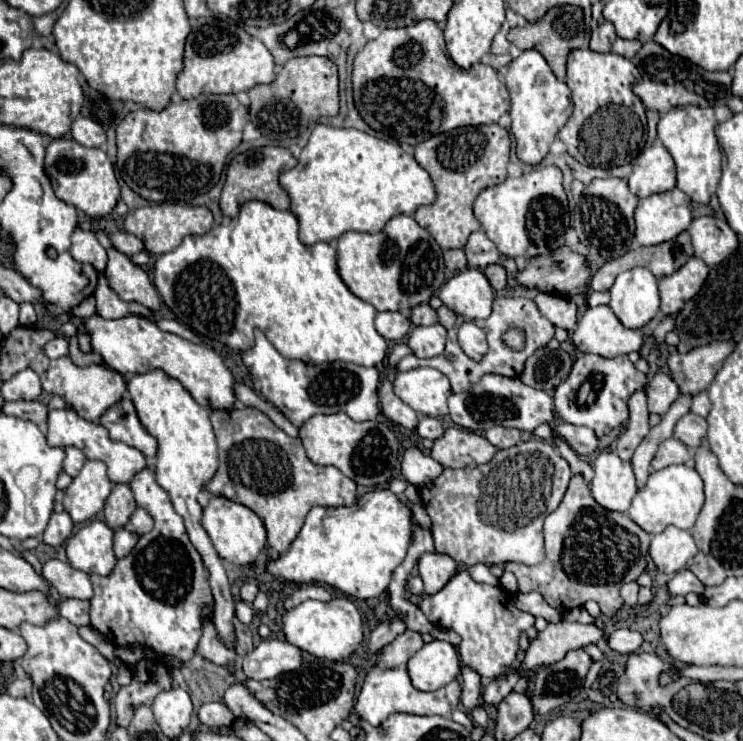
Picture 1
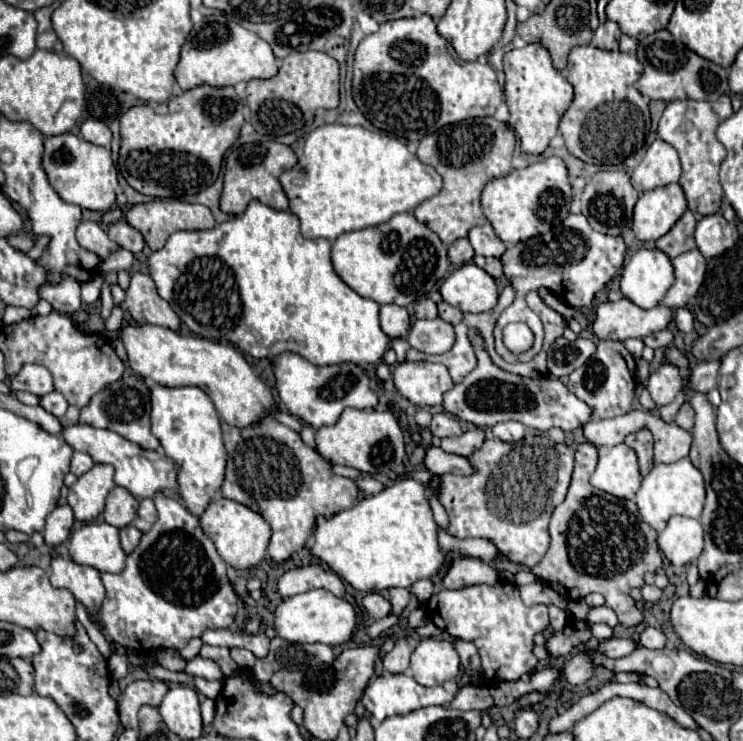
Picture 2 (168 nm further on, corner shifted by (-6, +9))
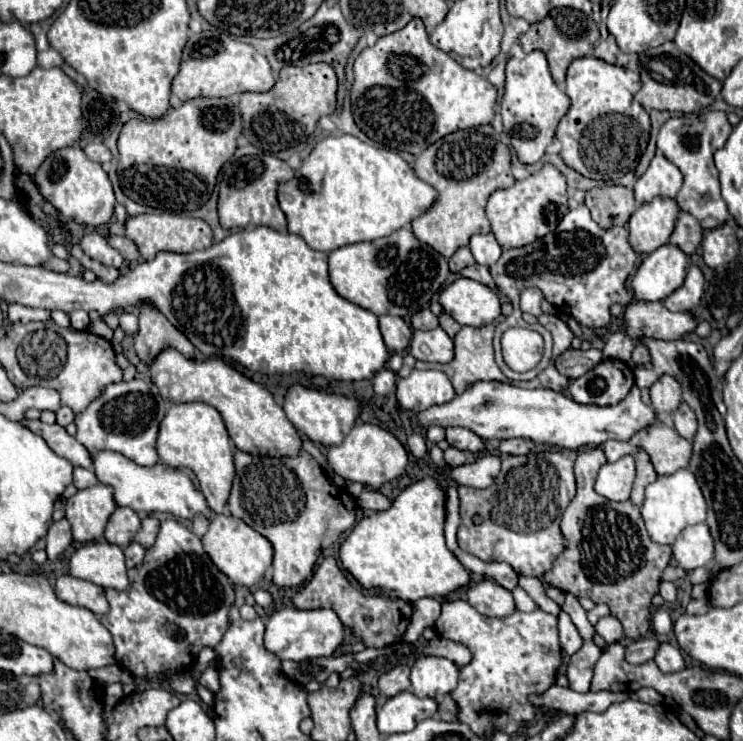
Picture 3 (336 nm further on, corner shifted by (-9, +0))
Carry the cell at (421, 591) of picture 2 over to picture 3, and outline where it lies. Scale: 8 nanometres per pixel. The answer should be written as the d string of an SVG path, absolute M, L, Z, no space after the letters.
M420 598L414 602L414 614L412 614L412 622L406 630L406 634L402 636L404 642L416 642L424 628L434 626L434 622L440 616L440 602L436 598Z

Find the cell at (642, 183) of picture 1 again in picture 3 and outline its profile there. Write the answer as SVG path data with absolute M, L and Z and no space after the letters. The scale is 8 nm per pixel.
M656 152L648 170L634 184L634 196L640 206L656 196L676 198L680 186L682 186L682 172L672 162L668 162L662 152Z

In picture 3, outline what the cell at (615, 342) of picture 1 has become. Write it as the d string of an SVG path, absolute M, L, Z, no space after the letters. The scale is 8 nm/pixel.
M632 302L624 312L624 328L632 336L680 340L694 332L696 318L690 312L670 312L662 302Z

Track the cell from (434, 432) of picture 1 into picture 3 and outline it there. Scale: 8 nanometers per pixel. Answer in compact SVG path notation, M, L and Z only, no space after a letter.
M446 428L446 440L450 446L458 450L468 450L474 454L480 454L486 448L484 440L468 428Z

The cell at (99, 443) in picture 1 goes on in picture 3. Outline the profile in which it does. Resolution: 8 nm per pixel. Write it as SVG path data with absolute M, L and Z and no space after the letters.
M108 450L92 454L92 460L94 460L94 472L96 472L98 480L102 484L114 488L114 500L118 506L132 508L138 514L140 512L144 512L144 514L166 512L166 514L172 514L172 516L184 518L184 520L190 520L196 514L202 514L206 520L210 520L212 510L208 508L206 498L204 498L192 470L170 468L162 462L146 468L146 466L134 464L132 460L128 460L126 456L118 454L118 452L108 452Z

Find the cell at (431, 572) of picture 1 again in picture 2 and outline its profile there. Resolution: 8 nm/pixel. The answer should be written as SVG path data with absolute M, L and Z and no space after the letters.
M455 557L447 569L447 573L443 575L441 583L445 589L461 589L467 585L479 585L479 583L497 583L497 573L495 569L481 561L481 559L473 559L473 557Z

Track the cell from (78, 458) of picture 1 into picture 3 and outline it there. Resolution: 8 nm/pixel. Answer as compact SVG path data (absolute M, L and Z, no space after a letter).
M74 468L74 486L78 490L84 490L84 488L90 488L98 482L94 470L88 470L88 468Z

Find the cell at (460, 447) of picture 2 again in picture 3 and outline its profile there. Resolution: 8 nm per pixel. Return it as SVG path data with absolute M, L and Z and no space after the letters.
M448 448L448 450L444 452L444 460L446 460L446 464L450 464L450 466L462 466L462 464L474 462L476 456L474 456L472 452L462 452L462 450L458 450L458 448Z

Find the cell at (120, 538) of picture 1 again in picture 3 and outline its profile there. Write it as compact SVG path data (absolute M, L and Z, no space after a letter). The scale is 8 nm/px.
M132 542L130 546L124 548L124 554L126 554L126 566L128 566L128 568L134 568L134 566L138 566L138 564L144 560L146 550L144 550L140 544Z

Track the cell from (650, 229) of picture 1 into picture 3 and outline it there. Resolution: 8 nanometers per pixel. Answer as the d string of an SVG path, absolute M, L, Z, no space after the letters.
M654 198L640 206L628 222L630 246L638 254L650 254L664 246L674 230L680 208L672 198Z

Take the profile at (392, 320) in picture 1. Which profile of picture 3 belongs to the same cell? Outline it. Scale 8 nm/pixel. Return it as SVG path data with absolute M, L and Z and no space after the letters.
M380 316L380 332L390 352L404 352L412 338L412 328L398 316Z

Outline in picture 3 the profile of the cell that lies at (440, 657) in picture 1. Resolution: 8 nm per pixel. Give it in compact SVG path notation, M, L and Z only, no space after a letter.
M420 656L410 674L412 692L418 698L440 698L458 684L458 666L446 658Z

